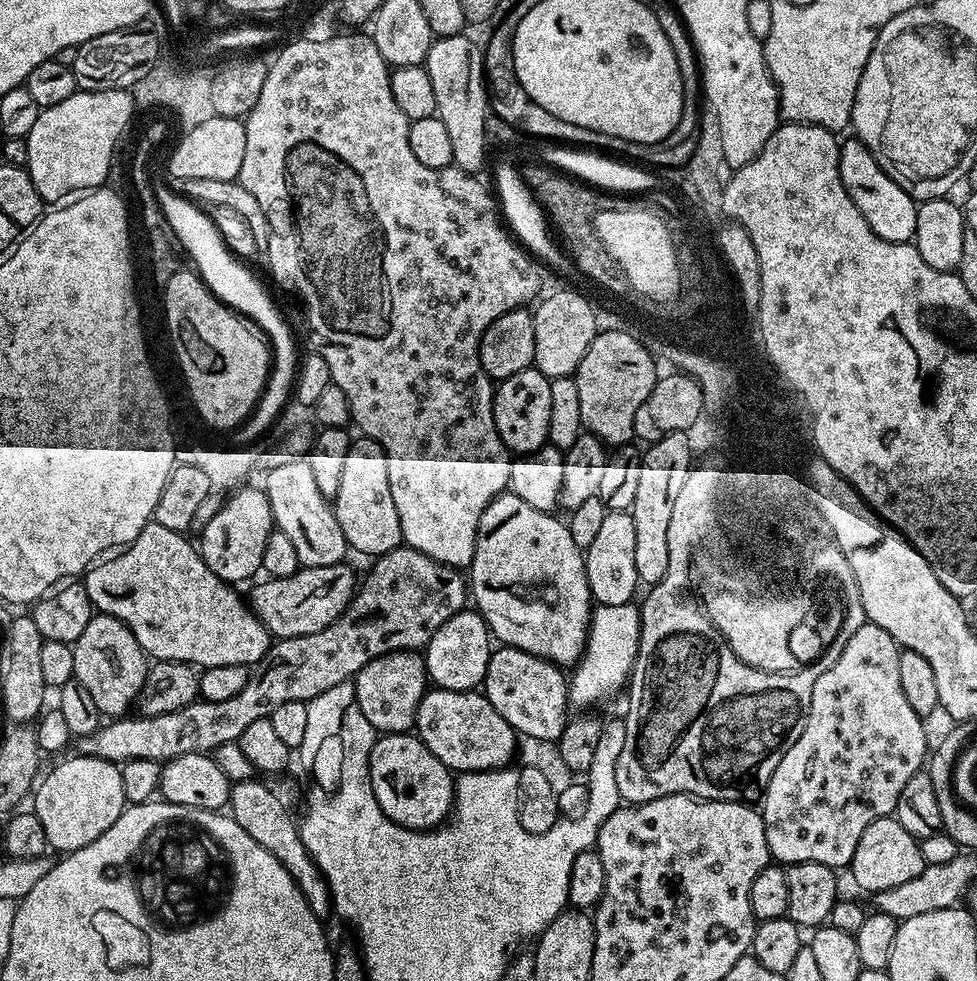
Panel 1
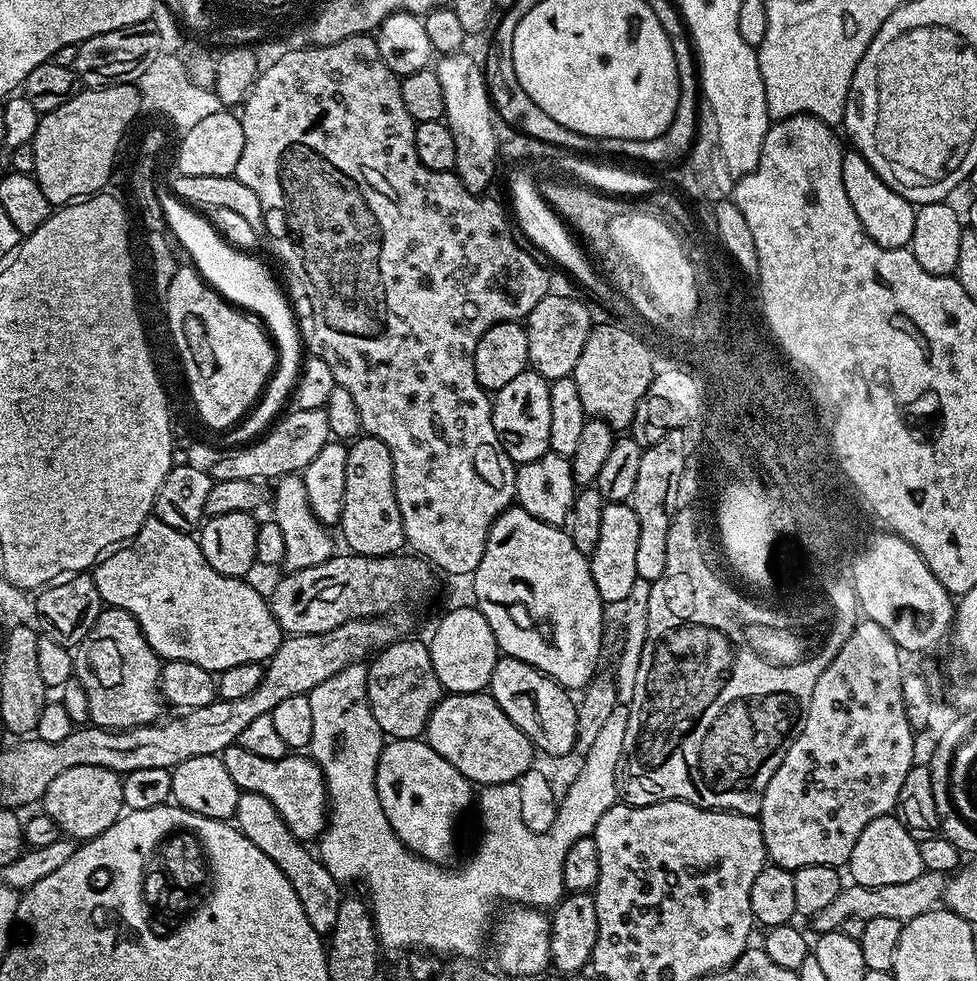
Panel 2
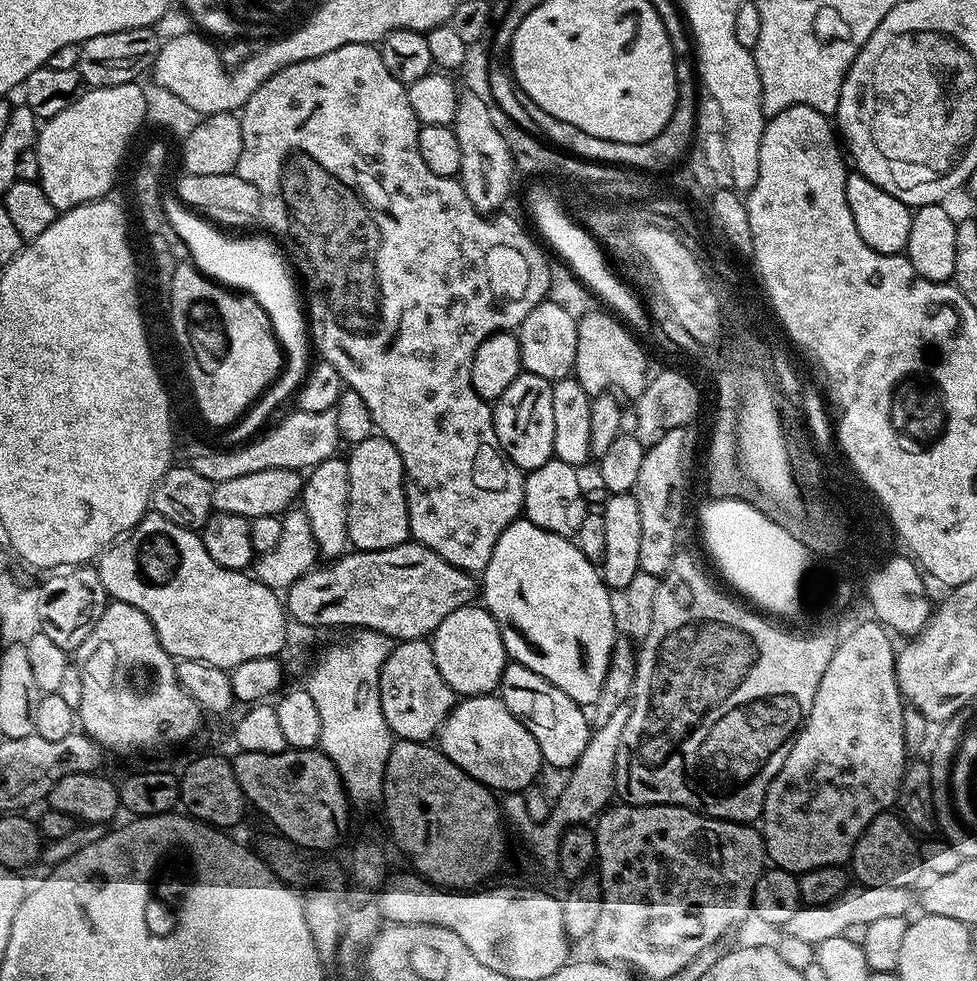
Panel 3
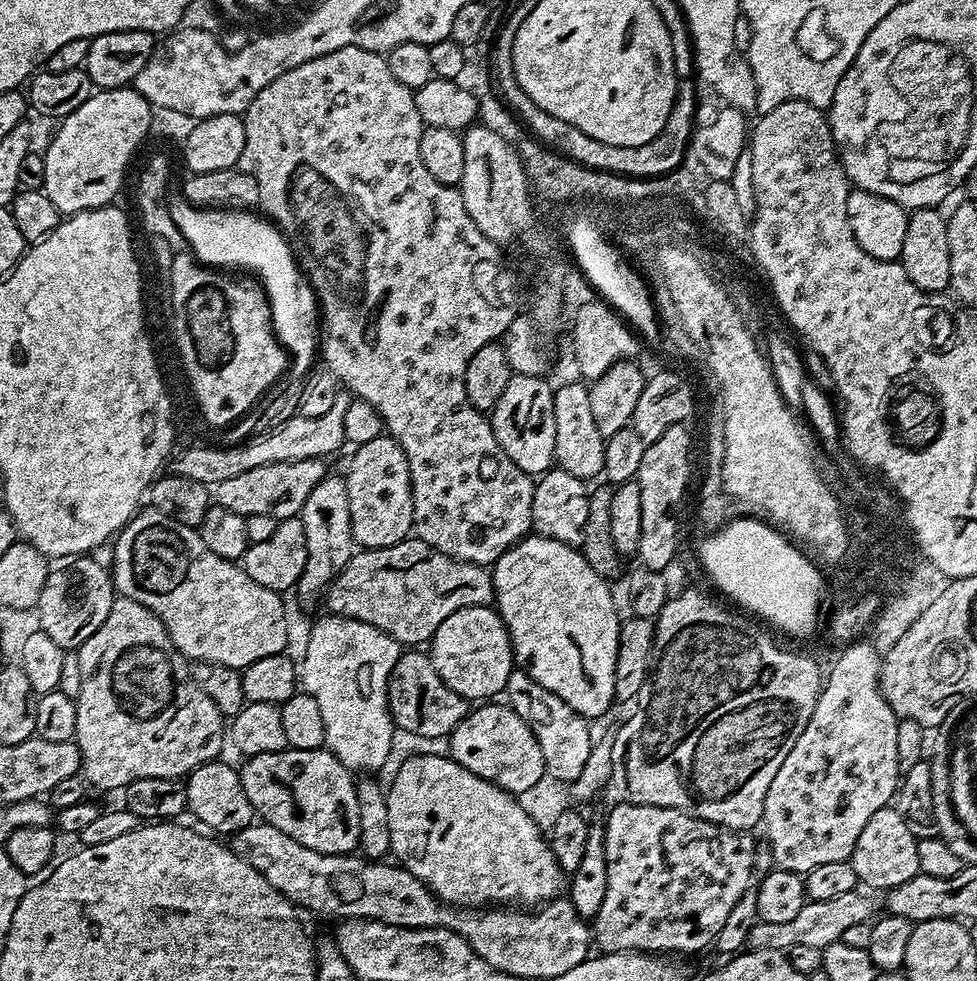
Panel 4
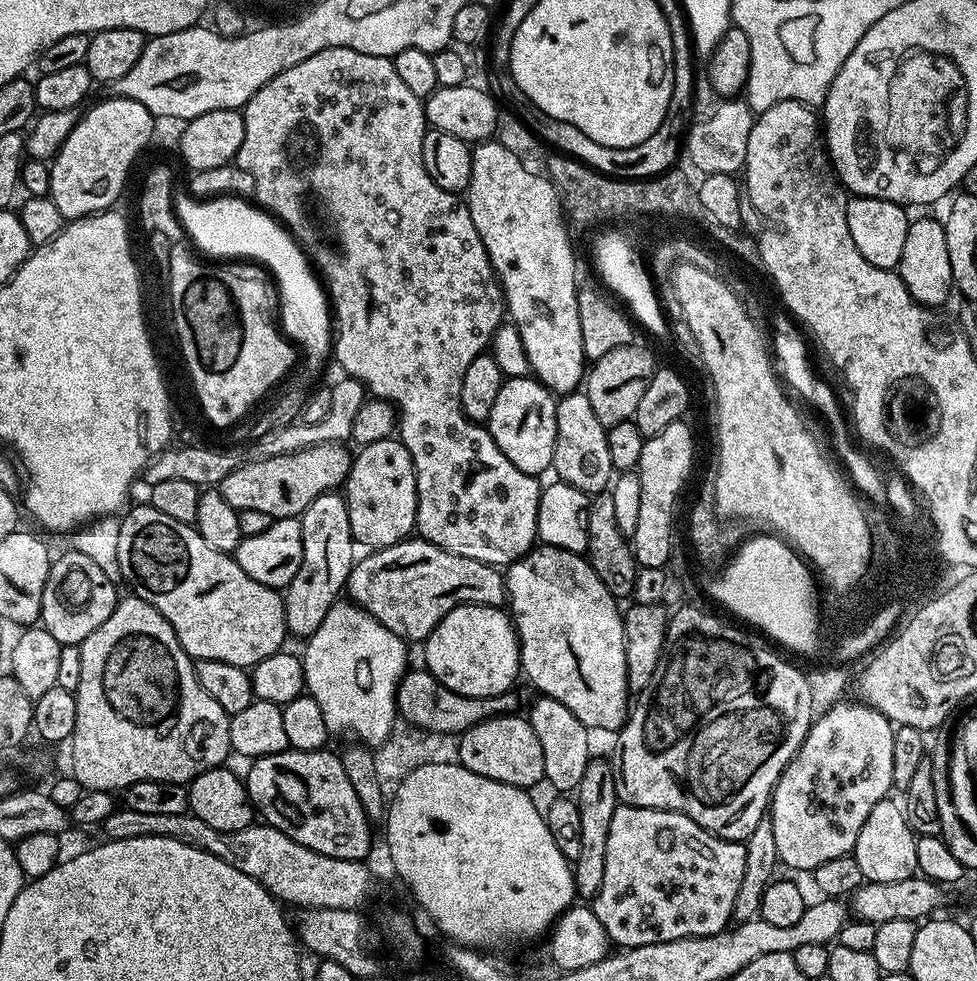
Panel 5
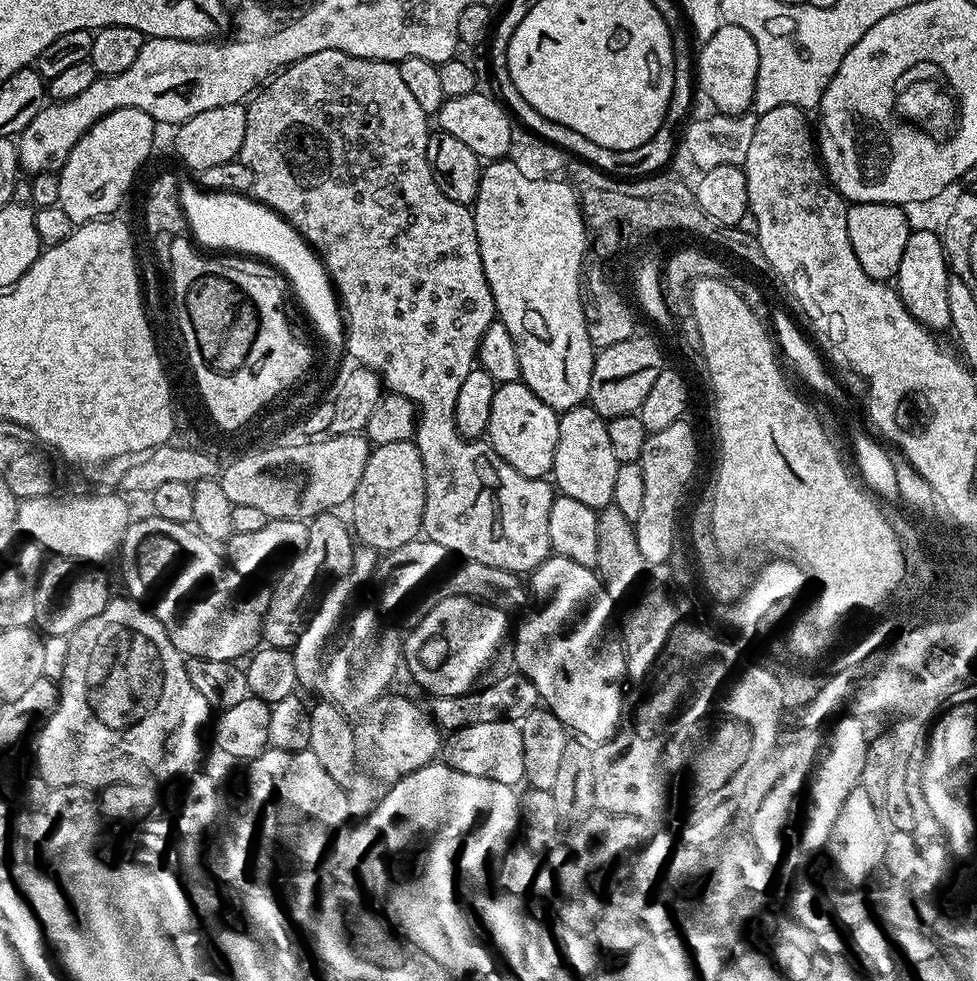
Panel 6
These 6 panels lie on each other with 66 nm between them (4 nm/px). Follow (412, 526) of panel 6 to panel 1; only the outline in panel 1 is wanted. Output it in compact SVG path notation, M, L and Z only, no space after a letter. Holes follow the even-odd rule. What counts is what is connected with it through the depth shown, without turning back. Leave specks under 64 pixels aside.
M367 438L353 439L342 462L342 479L338 485L338 494L334 498L338 526L342 526L342 534L349 549L353 553L361 552L369 558L401 547L404 538L402 526L398 522L398 510L394 506L394 497L390 494L390 477L386 471L387 457L378 442Z

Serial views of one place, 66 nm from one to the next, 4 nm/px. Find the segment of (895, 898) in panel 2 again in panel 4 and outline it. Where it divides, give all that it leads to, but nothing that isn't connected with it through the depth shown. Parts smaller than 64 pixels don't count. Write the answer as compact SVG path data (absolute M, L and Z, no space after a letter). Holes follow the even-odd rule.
M857 890L850 894L841 894L839 898L826 898L826 902L808 900L802 906L802 911L790 918L790 922L766 922L760 920L749 931L747 947L769 948L784 952L790 946L818 946L823 950L836 940L843 940L850 926L867 924L873 919L872 900L863 891Z

